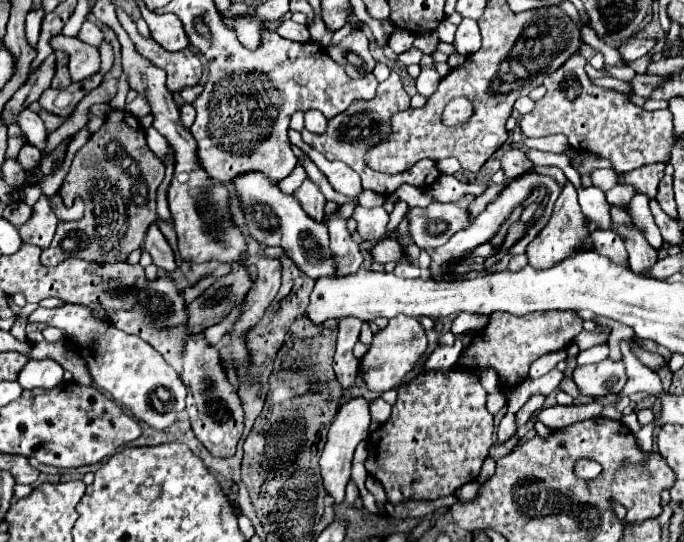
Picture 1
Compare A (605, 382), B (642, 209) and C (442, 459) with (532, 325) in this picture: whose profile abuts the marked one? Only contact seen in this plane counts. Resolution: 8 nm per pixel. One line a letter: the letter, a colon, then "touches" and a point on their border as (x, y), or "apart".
A: apart
B: apart
C: touches (466, 367)

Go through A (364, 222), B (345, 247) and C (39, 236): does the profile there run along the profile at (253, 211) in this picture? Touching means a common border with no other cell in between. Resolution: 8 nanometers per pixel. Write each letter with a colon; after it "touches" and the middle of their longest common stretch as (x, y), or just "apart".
A: apart
B: touches (329, 248)
C: apart

